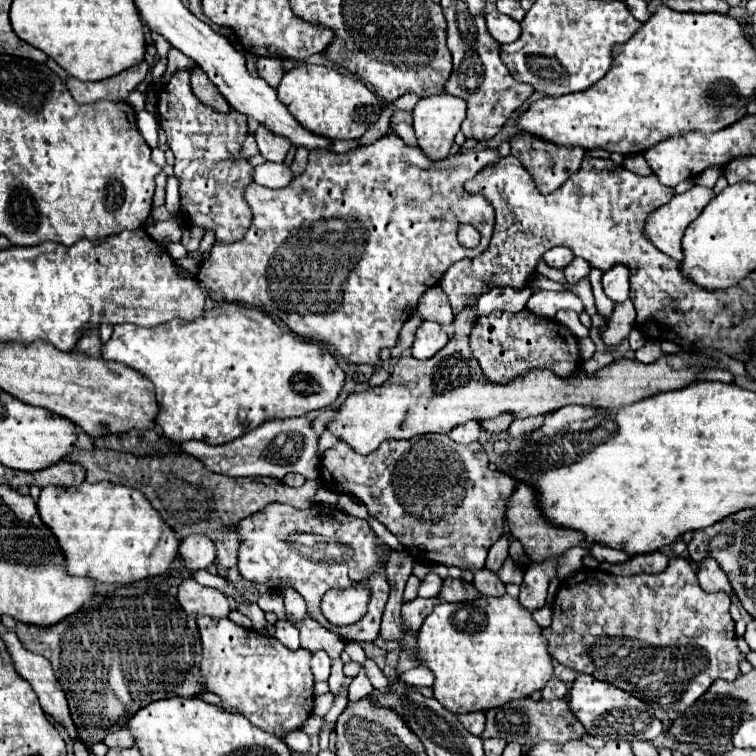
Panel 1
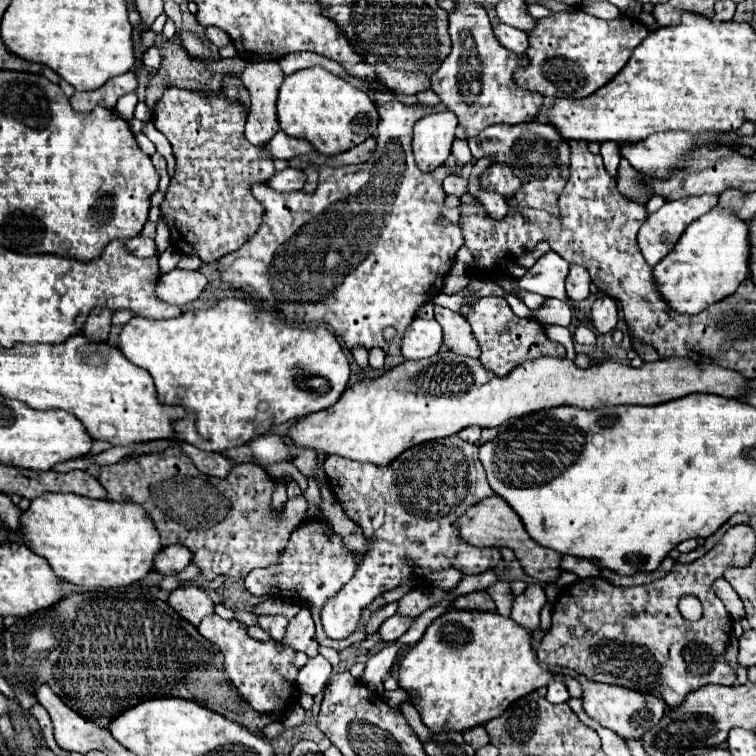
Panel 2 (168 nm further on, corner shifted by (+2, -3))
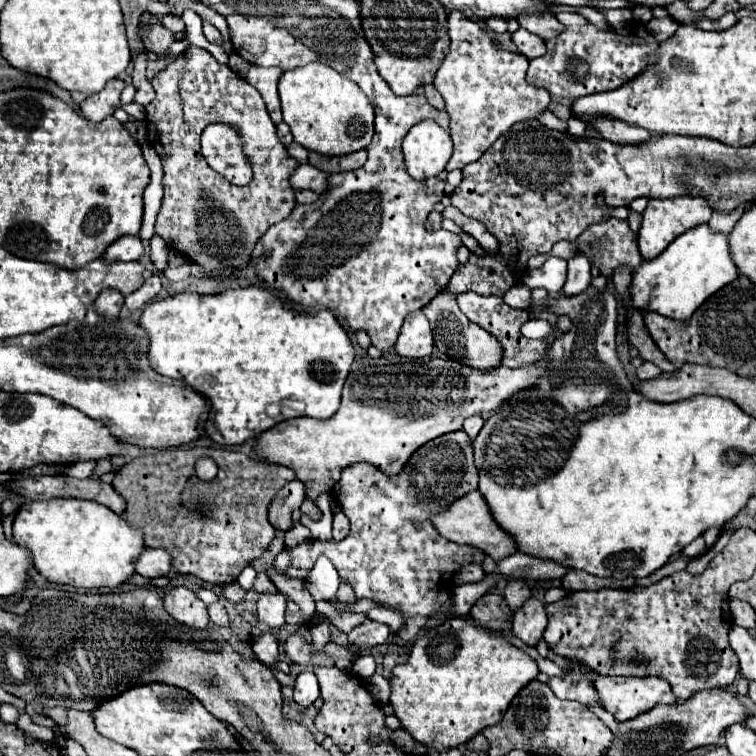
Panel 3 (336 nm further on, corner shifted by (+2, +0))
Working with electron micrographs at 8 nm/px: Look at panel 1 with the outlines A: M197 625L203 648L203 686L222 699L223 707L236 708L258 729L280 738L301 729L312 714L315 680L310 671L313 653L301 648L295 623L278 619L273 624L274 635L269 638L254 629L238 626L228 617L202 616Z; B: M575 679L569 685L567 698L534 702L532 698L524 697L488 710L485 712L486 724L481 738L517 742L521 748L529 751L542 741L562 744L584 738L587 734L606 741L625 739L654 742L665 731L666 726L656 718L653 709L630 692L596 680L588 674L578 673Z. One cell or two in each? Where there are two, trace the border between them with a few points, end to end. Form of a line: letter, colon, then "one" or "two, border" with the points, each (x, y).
A: two, border (273, 636), (292, 649), (300, 648)
B: two, border (567, 698), (569, 709), (587, 733)

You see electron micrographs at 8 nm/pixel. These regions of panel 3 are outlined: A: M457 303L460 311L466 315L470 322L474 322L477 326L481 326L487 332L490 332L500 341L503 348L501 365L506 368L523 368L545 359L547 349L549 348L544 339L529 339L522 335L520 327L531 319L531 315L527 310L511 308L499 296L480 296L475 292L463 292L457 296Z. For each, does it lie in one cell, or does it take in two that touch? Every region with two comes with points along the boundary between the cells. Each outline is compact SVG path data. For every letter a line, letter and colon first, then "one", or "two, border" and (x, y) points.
A: one

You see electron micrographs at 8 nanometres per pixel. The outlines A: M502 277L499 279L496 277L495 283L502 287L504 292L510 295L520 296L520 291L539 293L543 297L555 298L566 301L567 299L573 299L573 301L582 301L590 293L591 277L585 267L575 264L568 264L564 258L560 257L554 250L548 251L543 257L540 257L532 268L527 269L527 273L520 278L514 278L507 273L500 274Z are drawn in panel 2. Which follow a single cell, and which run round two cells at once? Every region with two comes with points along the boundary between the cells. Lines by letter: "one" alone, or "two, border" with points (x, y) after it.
A: two, border (570, 264), (564, 282), (565, 293), (569, 297)

